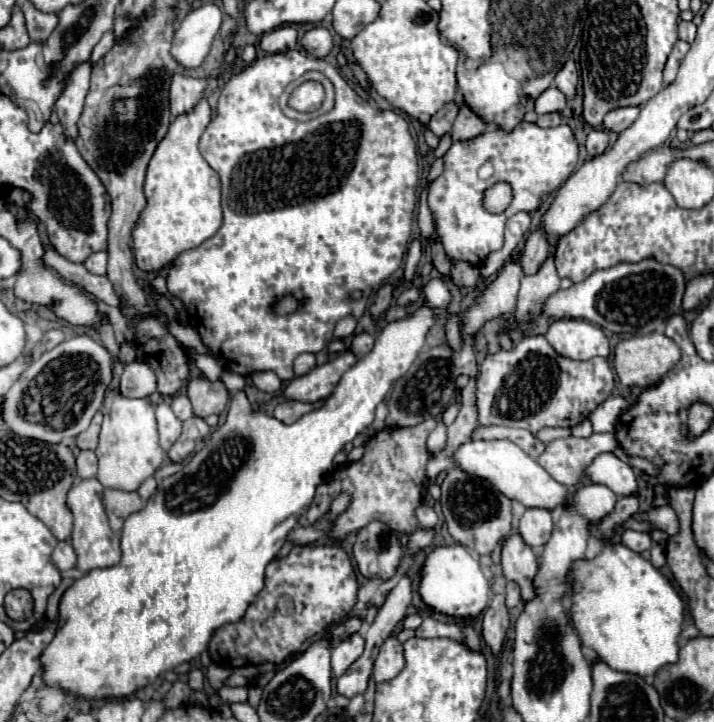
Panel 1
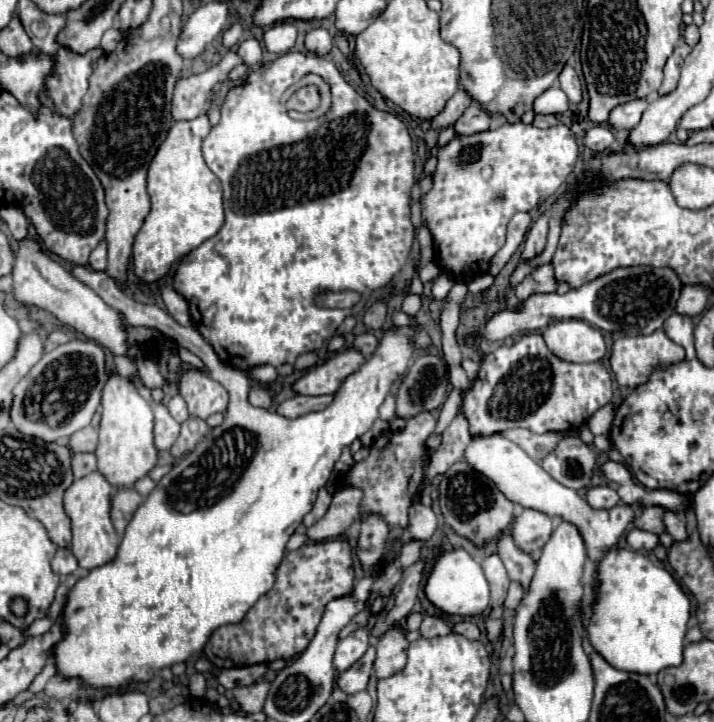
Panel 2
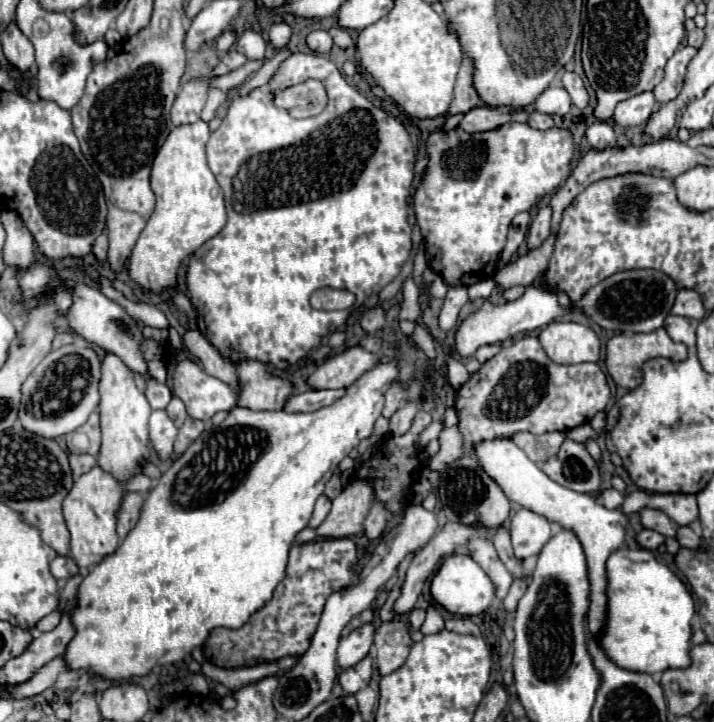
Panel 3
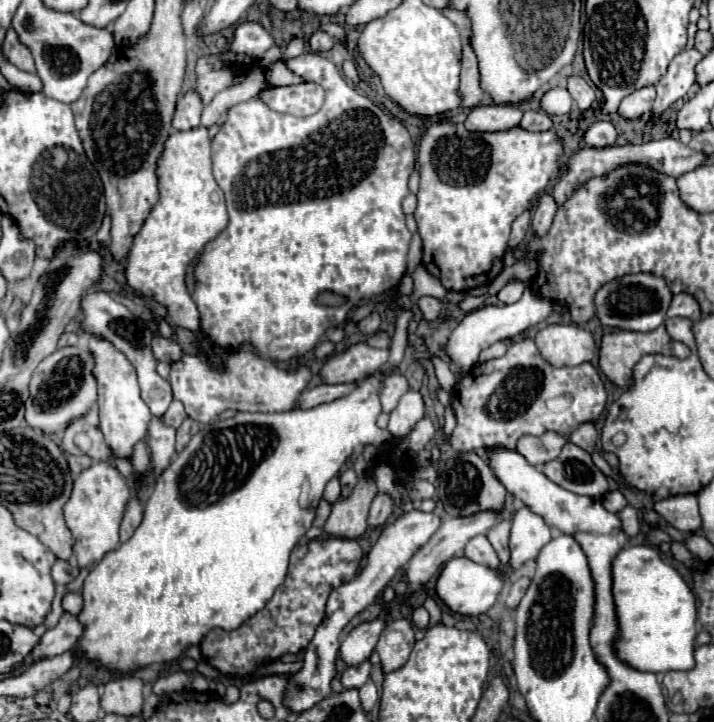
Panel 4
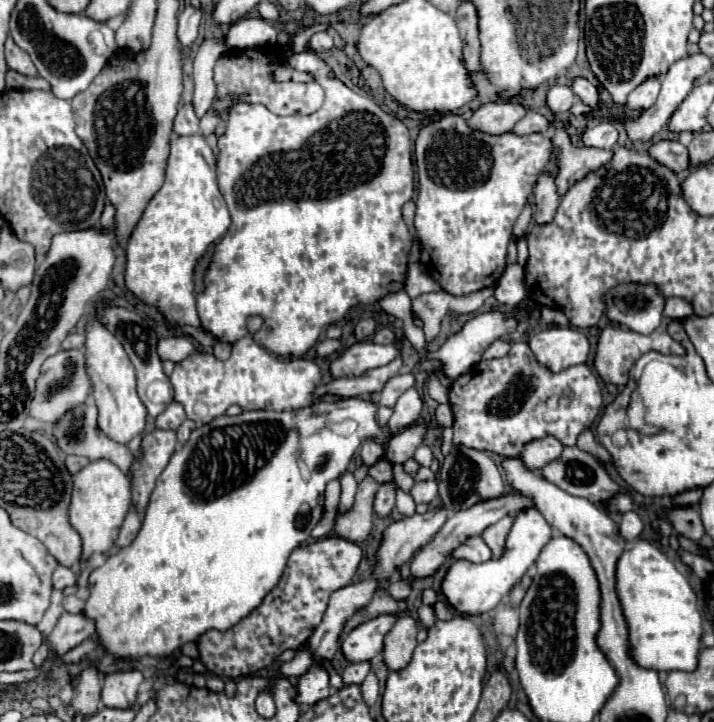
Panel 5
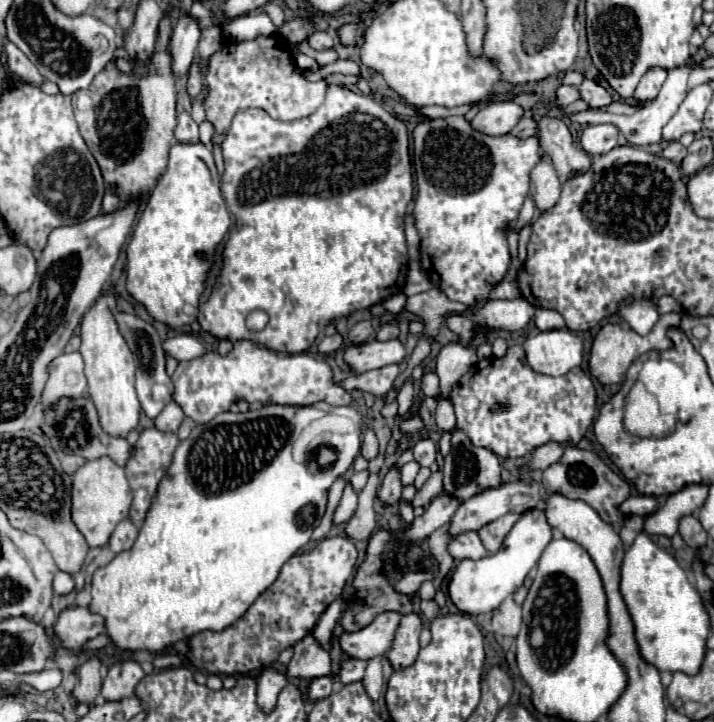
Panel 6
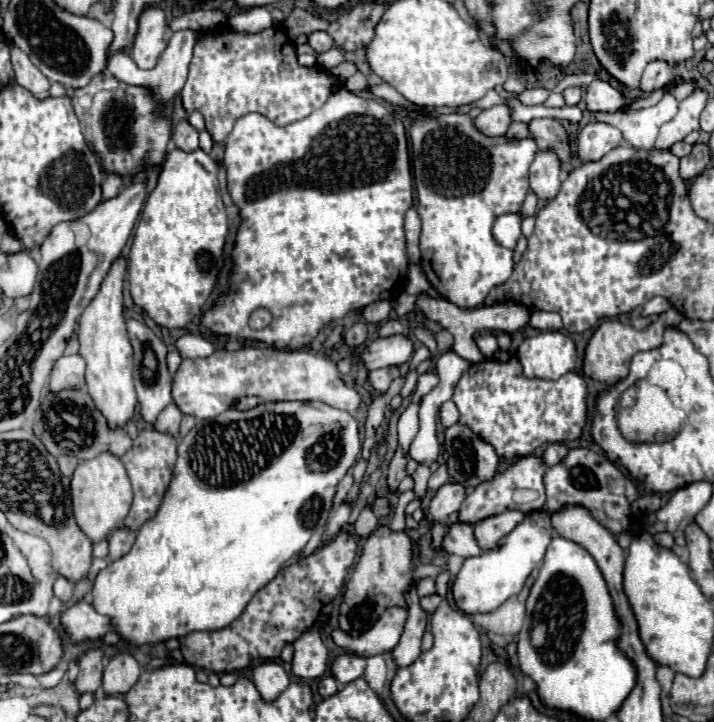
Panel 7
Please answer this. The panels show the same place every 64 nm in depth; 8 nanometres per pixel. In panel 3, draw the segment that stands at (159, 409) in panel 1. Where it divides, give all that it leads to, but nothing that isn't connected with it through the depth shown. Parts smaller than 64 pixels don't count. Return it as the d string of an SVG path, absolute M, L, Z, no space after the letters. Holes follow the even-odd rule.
M154 410L150 416L150 444L162 460L174 454L172 444L176 440L176 434L178 428L168 418L168 414L164 410Z

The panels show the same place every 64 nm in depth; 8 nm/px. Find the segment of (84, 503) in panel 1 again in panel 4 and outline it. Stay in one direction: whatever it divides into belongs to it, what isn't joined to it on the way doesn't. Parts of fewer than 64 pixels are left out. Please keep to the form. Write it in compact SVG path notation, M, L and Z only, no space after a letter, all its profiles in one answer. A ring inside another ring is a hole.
M94 462L74 480L72 496L64 506L64 518L76 538L74 552L80 568L102 560L104 554L118 548L118 528L130 496L132 492L126 478L110 462Z

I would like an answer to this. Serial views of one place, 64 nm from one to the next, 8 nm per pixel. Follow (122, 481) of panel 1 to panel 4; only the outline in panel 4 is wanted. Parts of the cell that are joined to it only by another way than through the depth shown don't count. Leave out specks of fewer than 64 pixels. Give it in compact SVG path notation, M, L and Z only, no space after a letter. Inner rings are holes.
M90 336L90 354L94 358L94 370L98 382L98 408L100 408L100 430L112 448L114 456L130 456L138 440L146 438L148 422L152 418L146 402L140 398L140 388L136 382L136 370L128 358L114 348L112 342L102 336Z

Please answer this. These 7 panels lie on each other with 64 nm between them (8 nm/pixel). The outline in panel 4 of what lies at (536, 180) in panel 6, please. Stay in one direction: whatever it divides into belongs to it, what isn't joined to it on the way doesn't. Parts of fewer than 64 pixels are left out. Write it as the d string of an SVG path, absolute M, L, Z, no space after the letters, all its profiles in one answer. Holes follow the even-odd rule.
M544 192L544 194L538 198L538 206L536 206L536 212L534 212L534 216L532 216L534 234L542 236L542 234L548 232L554 216L556 216L556 210L558 210L556 200L552 198L552 194Z

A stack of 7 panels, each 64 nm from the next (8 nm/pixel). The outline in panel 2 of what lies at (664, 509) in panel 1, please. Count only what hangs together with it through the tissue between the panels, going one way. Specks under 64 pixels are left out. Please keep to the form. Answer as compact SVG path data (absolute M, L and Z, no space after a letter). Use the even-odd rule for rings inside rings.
M666 512L664 514L664 524L668 528L668 534L676 540L676 542L684 542L688 540L688 532L686 532L686 524L684 518L674 514L674 512Z

